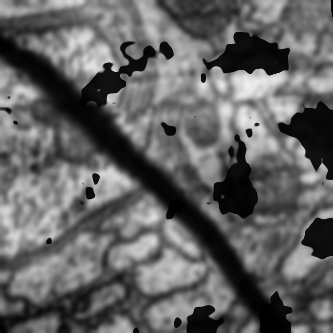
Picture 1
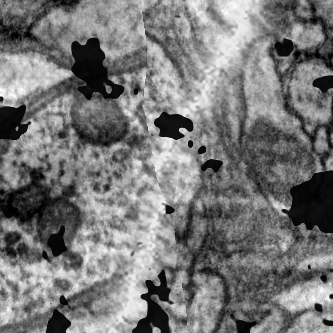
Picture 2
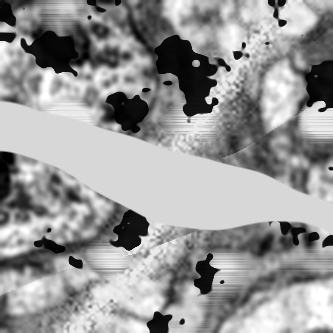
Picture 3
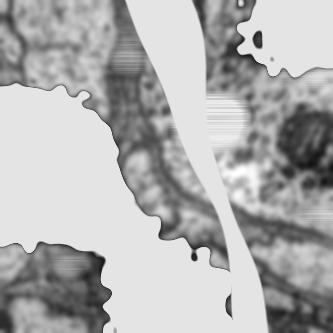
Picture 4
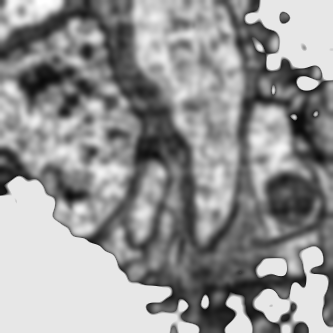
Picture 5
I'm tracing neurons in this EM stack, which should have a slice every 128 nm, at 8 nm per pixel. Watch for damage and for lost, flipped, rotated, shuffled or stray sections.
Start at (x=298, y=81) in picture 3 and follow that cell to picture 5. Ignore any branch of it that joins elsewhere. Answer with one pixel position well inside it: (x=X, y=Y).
(x=290, y=201)

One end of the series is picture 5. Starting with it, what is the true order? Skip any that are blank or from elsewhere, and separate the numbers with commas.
5, 4, 3, 2, 1

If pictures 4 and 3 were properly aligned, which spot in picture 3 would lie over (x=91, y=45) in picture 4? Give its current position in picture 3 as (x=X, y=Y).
(x=181, y=16)

